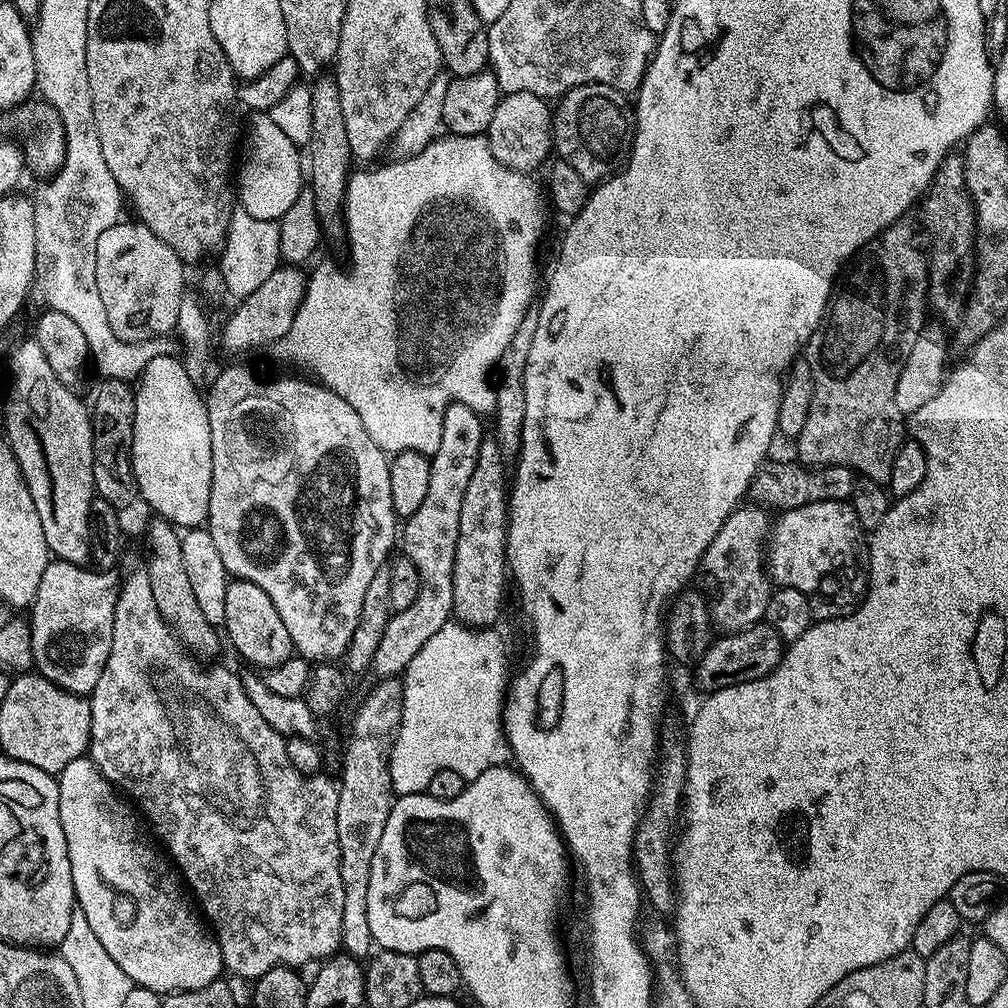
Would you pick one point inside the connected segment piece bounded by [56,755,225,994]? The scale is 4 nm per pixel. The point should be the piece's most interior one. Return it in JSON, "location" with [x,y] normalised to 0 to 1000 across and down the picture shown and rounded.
{"location":[139,907]}

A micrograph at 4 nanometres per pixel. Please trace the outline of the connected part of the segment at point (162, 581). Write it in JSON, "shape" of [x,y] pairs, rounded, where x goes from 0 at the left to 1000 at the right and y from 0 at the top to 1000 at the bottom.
{"shape":[[[152,513],[145,528],[149,554],[145,559],[145,566],[149,573],[149,585],[152,586],[153,597],[164,616],[172,621],[172,626],[185,643],[195,652],[212,650],[218,643],[215,622],[205,617],[200,605],[193,595],[188,573],[185,568],[185,558],[182,557],[180,531],[174,522],[164,514]]]}

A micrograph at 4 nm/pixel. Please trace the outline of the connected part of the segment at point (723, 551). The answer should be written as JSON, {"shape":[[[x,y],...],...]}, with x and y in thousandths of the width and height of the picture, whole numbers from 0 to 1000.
{"shape":[[[731,502],[720,514],[720,518],[716,518],[716,526],[712,526],[712,530],[708,530],[708,538],[704,538],[704,542],[700,542],[700,550],[694,556],[696,571],[698,567],[699,573],[702,574],[700,587],[704,592],[706,618],[719,628],[735,627],[738,623],[755,618],[758,615],[762,595],[768,586],[768,579],[760,563],[760,541],[764,535],[763,509],[753,502],[738,503]]]}

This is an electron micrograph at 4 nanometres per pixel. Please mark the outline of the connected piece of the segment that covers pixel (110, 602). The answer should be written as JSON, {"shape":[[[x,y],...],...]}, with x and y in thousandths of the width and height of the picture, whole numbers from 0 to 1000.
{"shape":[[[53,555],[49,557],[38,579],[38,589],[30,600],[28,609],[31,625],[31,647],[35,666],[52,679],[75,689],[90,689],[104,664],[105,654],[112,640],[113,601],[117,586],[114,564],[101,567],[84,561]]]}

